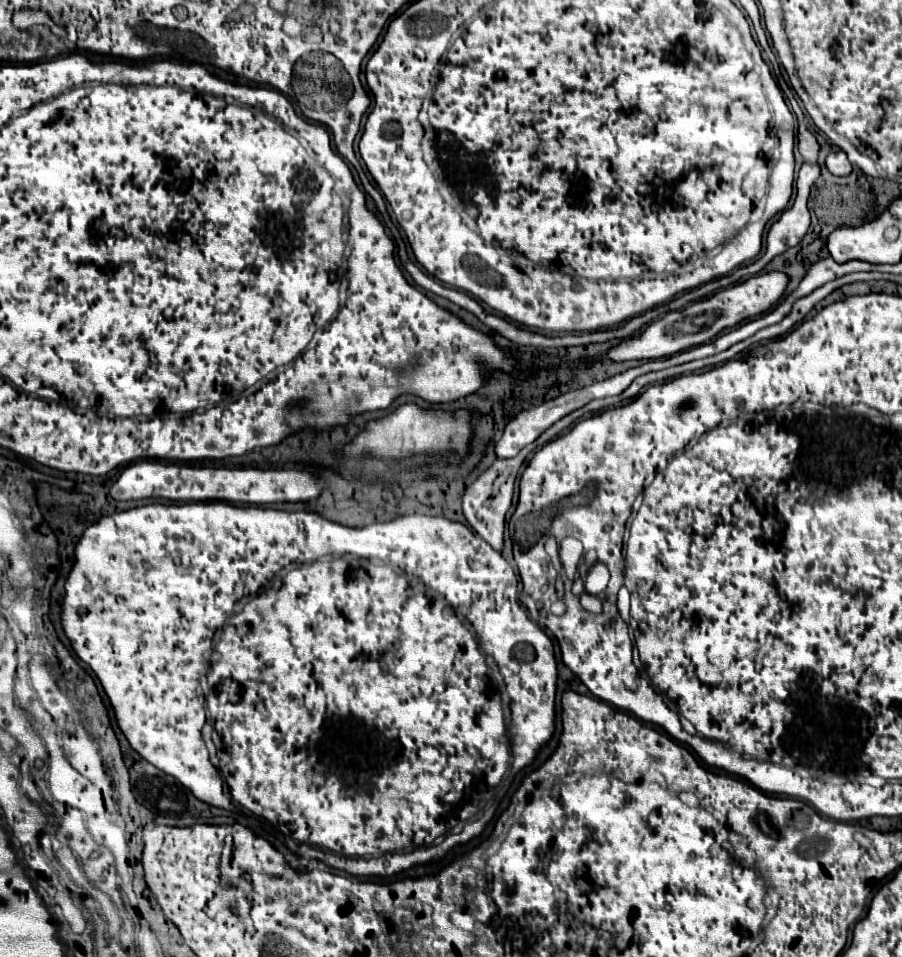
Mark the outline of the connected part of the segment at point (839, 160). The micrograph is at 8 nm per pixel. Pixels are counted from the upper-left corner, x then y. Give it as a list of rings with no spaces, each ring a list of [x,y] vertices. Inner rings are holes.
[[[843,151],[829,153],[827,159],[825,159],[825,165],[827,165],[829,173],[833,173],[833,175],[849,175],[851,169],[853,169],[849,159],[847,159],[847,155]]]

